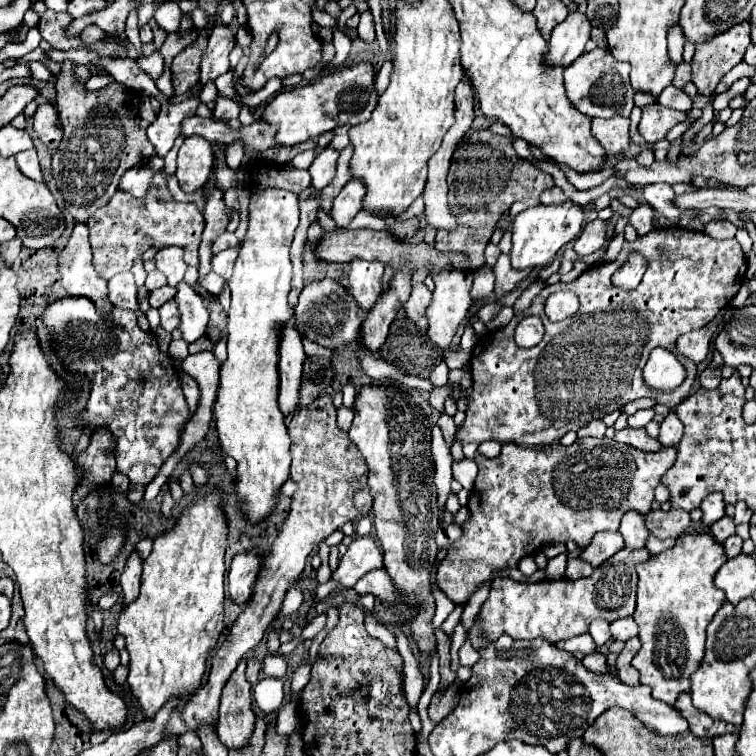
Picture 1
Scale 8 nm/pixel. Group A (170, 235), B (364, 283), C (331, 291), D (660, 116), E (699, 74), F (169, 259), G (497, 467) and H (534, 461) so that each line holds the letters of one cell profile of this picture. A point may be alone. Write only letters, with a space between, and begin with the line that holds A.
A
B
C
D
E
F
G H

